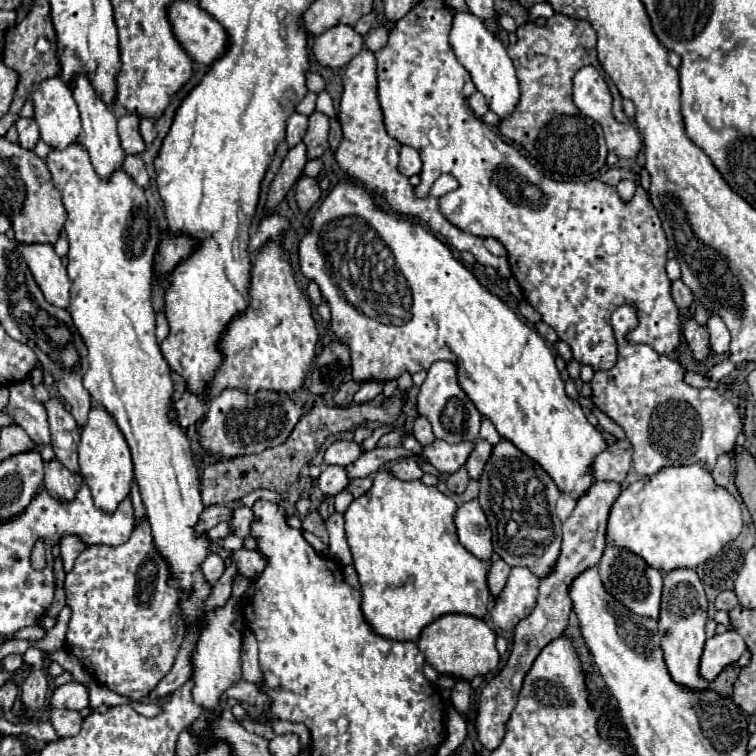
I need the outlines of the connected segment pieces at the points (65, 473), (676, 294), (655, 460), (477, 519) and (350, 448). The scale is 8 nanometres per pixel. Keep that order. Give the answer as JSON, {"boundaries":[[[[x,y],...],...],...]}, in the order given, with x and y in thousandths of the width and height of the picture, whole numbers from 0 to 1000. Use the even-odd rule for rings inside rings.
{"boundaries":[[[[70,607],[67,612],[60,612],[60,647],[70,660],[81,665],[97,663],[107,639],[110,639],[110,631],[86,620],[75,607]]],[[[890,372],[890,377],[888,377],[888,390],[890,390],[890,398],[896,401],[896,406],[901,406],[901,409],[909,409],[909,406],[914,403],[914,398],[917,398],[917,390],[914,390],[914,385],[906,380],[903,372]]],[[[821,403],[813,409],[811,419],[811,438],[816,454],[816,483],[803,491],[790,491],[782,512],[784,512],[784,533],[811,557],[816,560],[827,575],[829,583],[837,589],[837,620],[848,628],[864,628],[872,620],[882,615],[933,615],[933,620],[943,620],[948,604],[954,599],[967,599],[972,581],[983,570],[983,557],[978,538],[972,538],[970,528],[962,522],[954,522],[946,515],[919,515],[903,507],[903,488],[896,478],[882,475],[880,470],[866,467],[858,456],[835,456],[827,443],[843,430],[840,409],[832,403]]],[[[631,660],[618,663],[604,673],[602,697],[604,697],[607,716],[618,729],[623,729],[636,742],[649,742],[652,734],[649,700]]],[[[443,583],[433,597],[430,597],[430,615],[451,615],[459,618],[467,610],[472,610],[472,604],[480,599],[475,586],[467,583]]]]}

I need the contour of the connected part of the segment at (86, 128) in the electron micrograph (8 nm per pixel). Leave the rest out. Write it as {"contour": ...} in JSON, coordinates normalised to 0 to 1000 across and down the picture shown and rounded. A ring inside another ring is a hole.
{"contour":[[[102,99],[94,107],[94,120],[97,120],[97,131],[104,142],[107,163],[110,163],[110,187],[107,189],[115,194],[123,224],[128,226],[128,231],[142,237],[152,224],[160,221],[160,216],[165,210],[165,202],[157,192],[157,179],[155,179],[155,155],[144,147],[144,142],[134,134],[134,128],[128,128],[123,112],[118,110],[118,104],[112,99]]]}

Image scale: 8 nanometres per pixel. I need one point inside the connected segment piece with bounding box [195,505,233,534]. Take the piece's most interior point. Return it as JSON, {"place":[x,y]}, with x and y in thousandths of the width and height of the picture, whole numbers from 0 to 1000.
{"place":[279,683]}

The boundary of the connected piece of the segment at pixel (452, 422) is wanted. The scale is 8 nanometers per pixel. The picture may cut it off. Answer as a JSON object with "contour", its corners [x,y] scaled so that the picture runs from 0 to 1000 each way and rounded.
{"contour":[[[578,478],[570,483],[562,507],[554,515],[552,525],[552,546],[567,554],[573,562],[575,581],[583,581],[589,586],[610,586],[610,583],[628,583],[634,578],[634,562],[636,562],[636,546],[628,541],[623,528],[612,520],[612,515],[604,507],[602,483],[594,478]]]}

